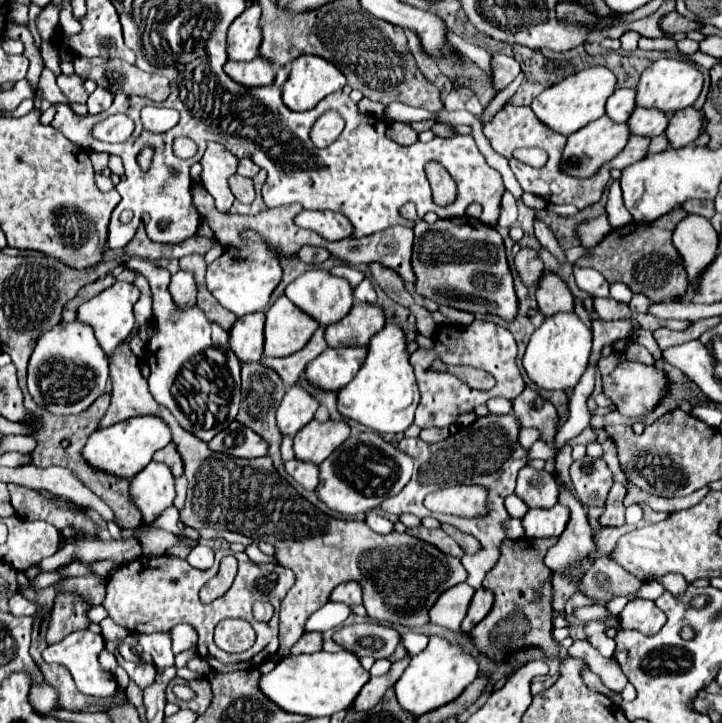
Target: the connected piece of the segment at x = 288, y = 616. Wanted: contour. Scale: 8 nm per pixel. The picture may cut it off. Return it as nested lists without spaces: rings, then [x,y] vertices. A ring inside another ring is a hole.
[[[121,343],[113,353],[107,355],[109,359],[109,377],[111,377],[111,405],[101,419],[99,427],[111,427],[123,419],[135,417],[135,415],[159,415],[165,419],[173,433],[173,443],[179,445],[179,453],[183,455],[185,463],[185,475],[189,479],[189,489],[187,489],[187,501],[185,507],[181,509],[179,521],[183,521],[187,527],[201,529],[201,527],[211,527],[211,529],[227,529],[227,531],[237,531],[241,535],[247,535],[255,541],[267,541],[275,547],[275,557],[279,565],[289,567],[297,581],[285,595],[281,603],[281,631],[279,631],[279,643],[281,647],[293,647],[299,637],[303,635],[303,625],[309,619],[313,611],[317,611],[329,601],[331,591],[343,581],[359,581],[363,587],[363,605],[367,609],[367,615],[371,619],[387,621],[387,623],[399,623],[405,627],[421,627],[429,621],[427,611],[435,603],[435,599],[447,591],[449,587],[463,583],[467,579],[467,571],[461,565],[459,557],[447,555],[433,547],[431,543],[425,543],[417,537],[411,537],[407,533],[387,533],[379,535],[369,529],[365,521],[343,521],[325,515],[321,509],[313,507],[307,499],[303,499],[281,475],[275,471],[273,461],[269,457],[257,457],[257,459],[237,459],[229,457],[223,453],[215,453],[207,447],[205,441],[197,439],[195,435],[187,433],[179,423],[173,419],[173,415],[155,399],[149,395],[147,389],[147,379],[143,379],[139,371],[137,357],[131,353],[129,343]]]

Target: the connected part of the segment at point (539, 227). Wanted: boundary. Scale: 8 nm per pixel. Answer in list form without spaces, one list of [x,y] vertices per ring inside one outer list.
[[[534,220],[533,226],[535,237],[541,245],[554,255],[560,263],[565,263],[564,251],[549,227],[541,220]]]

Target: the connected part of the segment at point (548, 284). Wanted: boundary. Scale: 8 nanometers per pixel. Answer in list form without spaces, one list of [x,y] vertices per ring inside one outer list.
[[[545,271],[543,281],[537,285],[537,303],[539,311],[547,317],[559,311],[573,311],[573,295],[567,283],[551,271]]]

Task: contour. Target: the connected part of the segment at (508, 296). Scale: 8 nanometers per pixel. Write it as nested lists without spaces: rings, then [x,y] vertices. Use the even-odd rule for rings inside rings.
[[[473,217],[437,219],[433,225],[417,219],[413,229],[413,271],[417,275],[415,289],[419,295],[473,315],[491,313],[507,323],[515,321],[519,299],[505,257],[503,239],[497,229],[483,225]]]

